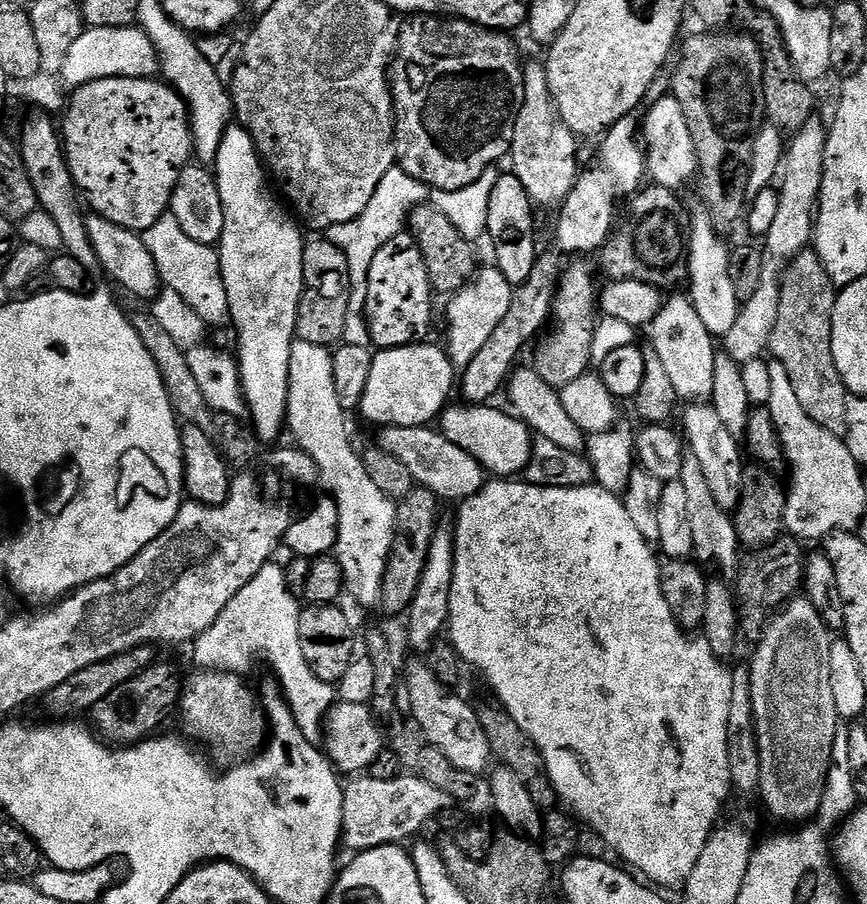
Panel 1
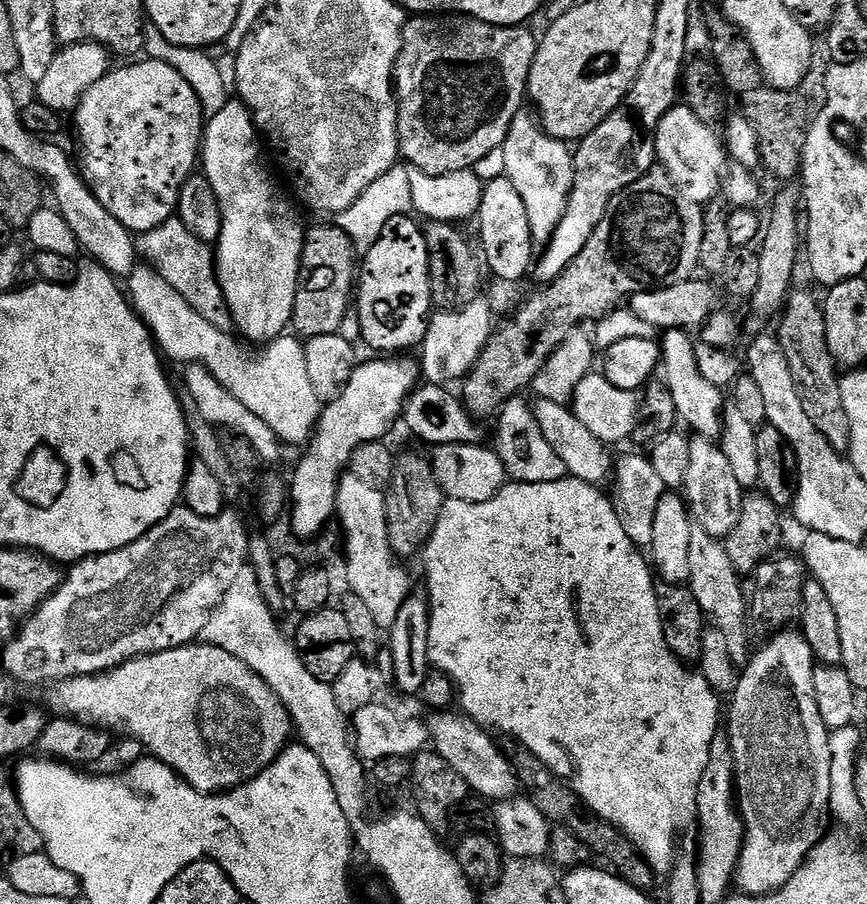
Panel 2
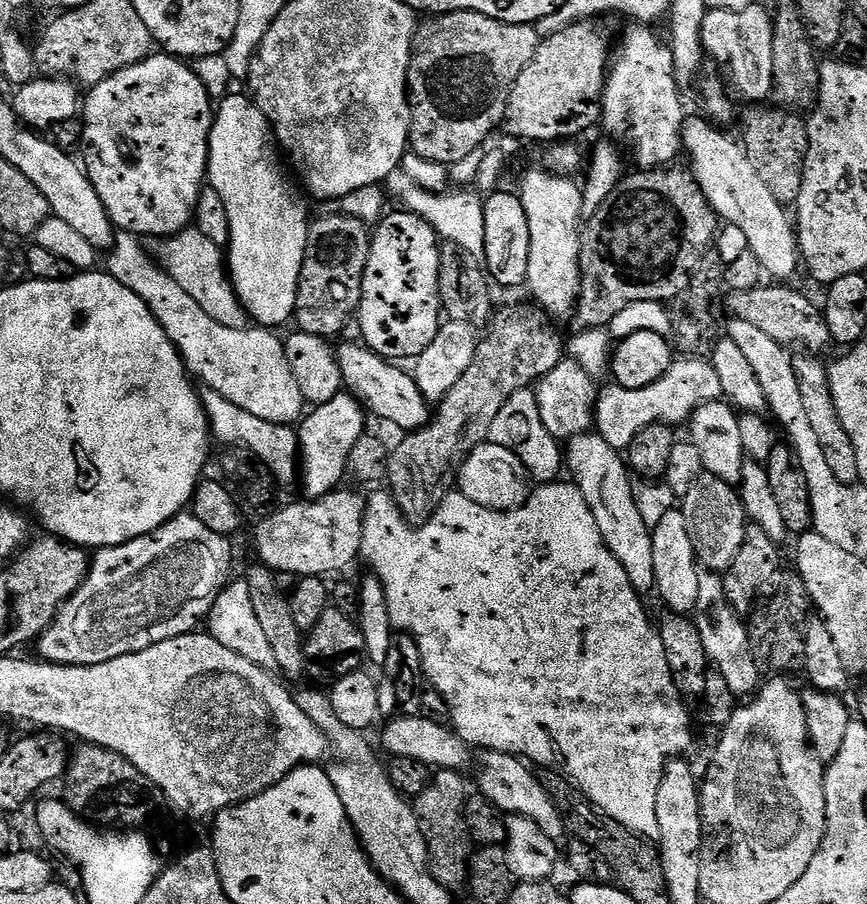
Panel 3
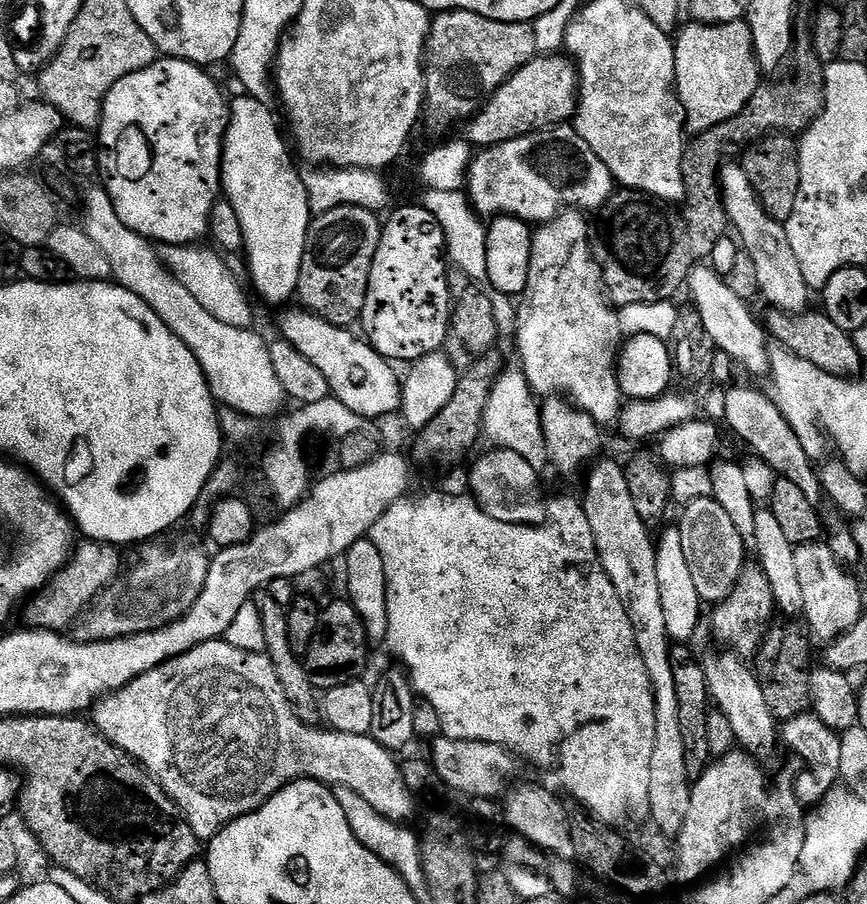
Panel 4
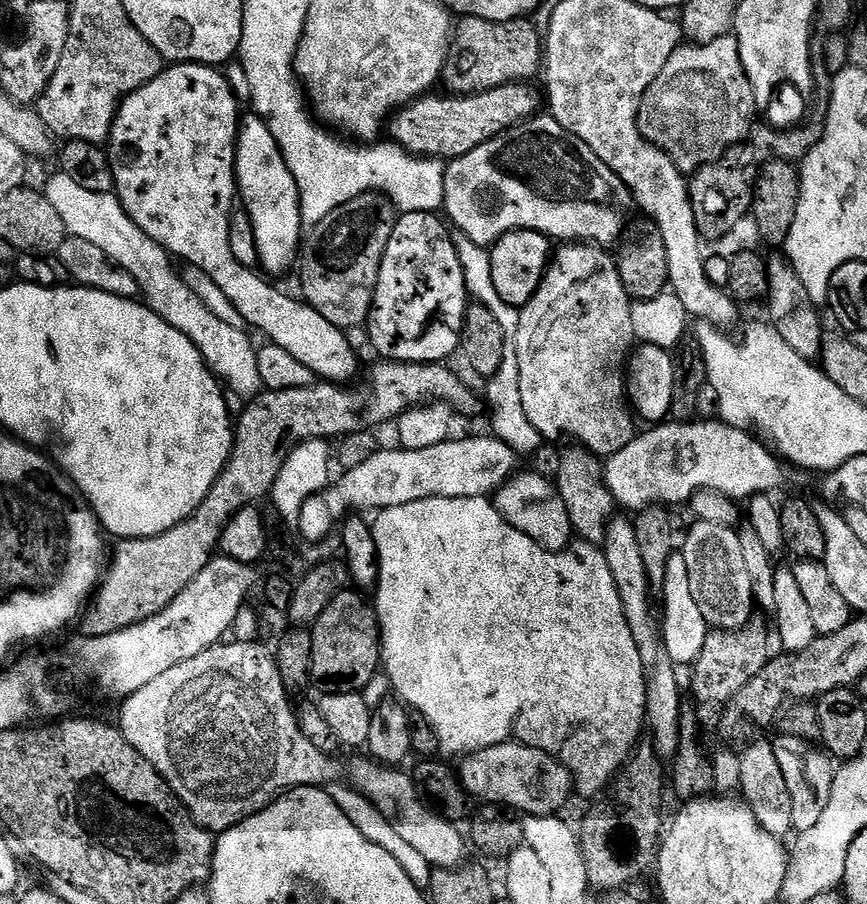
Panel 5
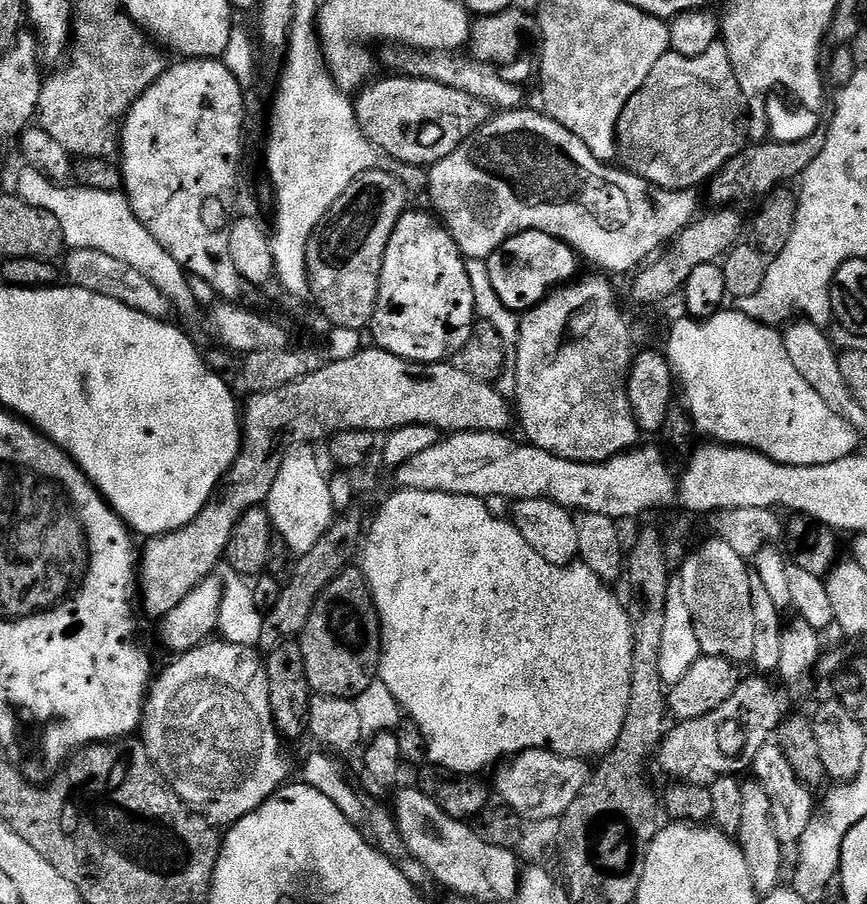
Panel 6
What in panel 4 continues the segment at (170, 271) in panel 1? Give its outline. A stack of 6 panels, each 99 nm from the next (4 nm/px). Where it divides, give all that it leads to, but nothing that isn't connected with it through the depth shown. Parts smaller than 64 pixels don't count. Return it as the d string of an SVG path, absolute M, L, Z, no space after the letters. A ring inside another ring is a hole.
M199 243L161 244L158 251L160 260L171 270L174 278L178 278L178 282L182 282L182 286L186 286L186 290L190 290L191 296L209 314L214 314L214 318L218 318L218 322L226 322L226 326L235 328L251 329L253 327L252 304L248 301L243 286L236 281L235 274L228 269L228 264L224 261L227 259L211 247L208 247L209 249L200 247L204 246Z

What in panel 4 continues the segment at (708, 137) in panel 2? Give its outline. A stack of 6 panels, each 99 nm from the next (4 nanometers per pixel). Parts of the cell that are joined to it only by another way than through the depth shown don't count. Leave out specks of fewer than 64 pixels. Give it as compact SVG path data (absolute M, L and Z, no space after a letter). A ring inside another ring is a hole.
M725 163L718 179L728 223L734 232L736 228L735 235L742 245L743 252L750 254L754 267L758 270L758 290L762 300L772 304L768 306L777 312L799 314L809 311L810 289L806 277L802 275L802 266L798 266L798 258L794 258L787 227L781 221L770 218L770 214L766 214L762 202L756 196L754 186L750 186L750 178L746 178L746 170L739 163Z

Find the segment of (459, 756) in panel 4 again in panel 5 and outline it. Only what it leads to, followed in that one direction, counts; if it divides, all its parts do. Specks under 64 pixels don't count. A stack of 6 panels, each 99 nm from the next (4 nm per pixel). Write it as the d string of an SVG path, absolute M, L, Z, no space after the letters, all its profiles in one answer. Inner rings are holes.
M509 742L470 752L459 761L458 775L462 786L473 801L499 804L524 816L550 816L559 813L559 808L567 802L568 795L573 795L574 792L574 777L566 770L566 766L562 766L550 754L531 748L529 744Z

